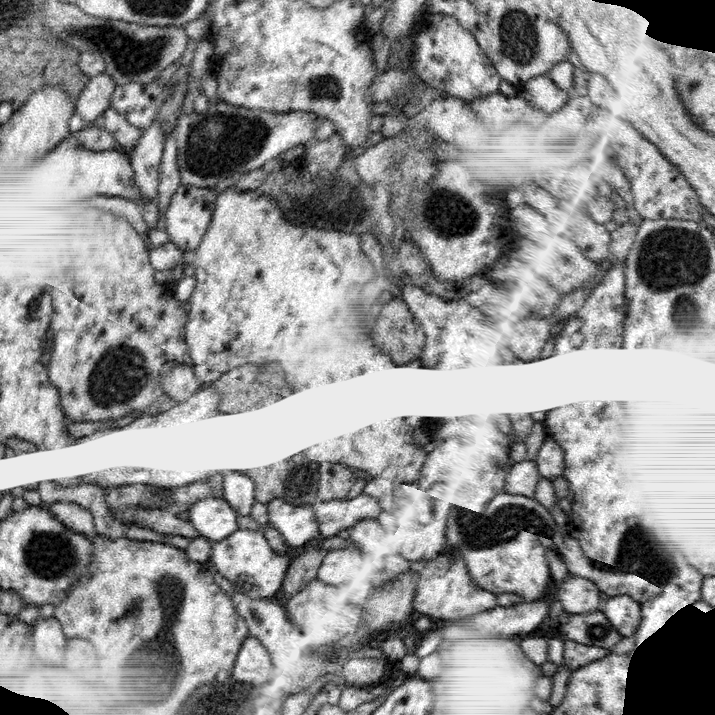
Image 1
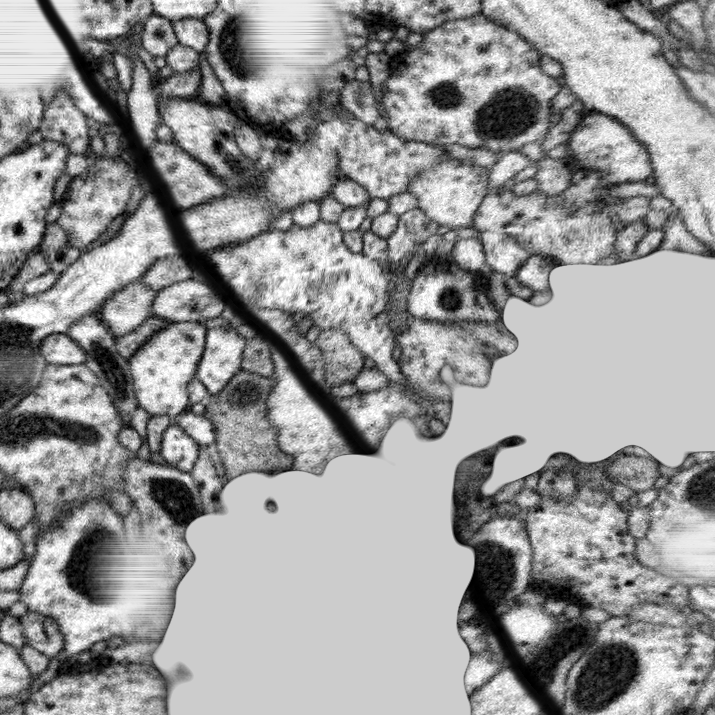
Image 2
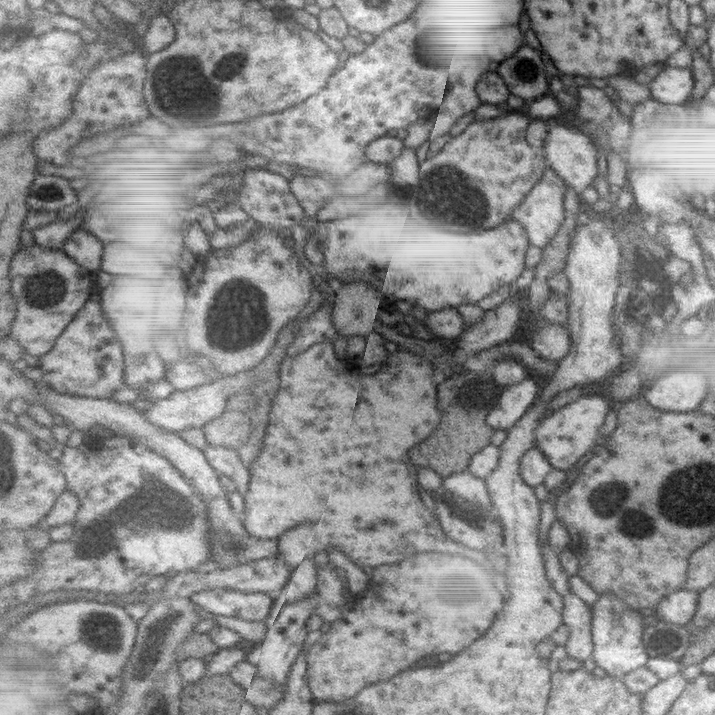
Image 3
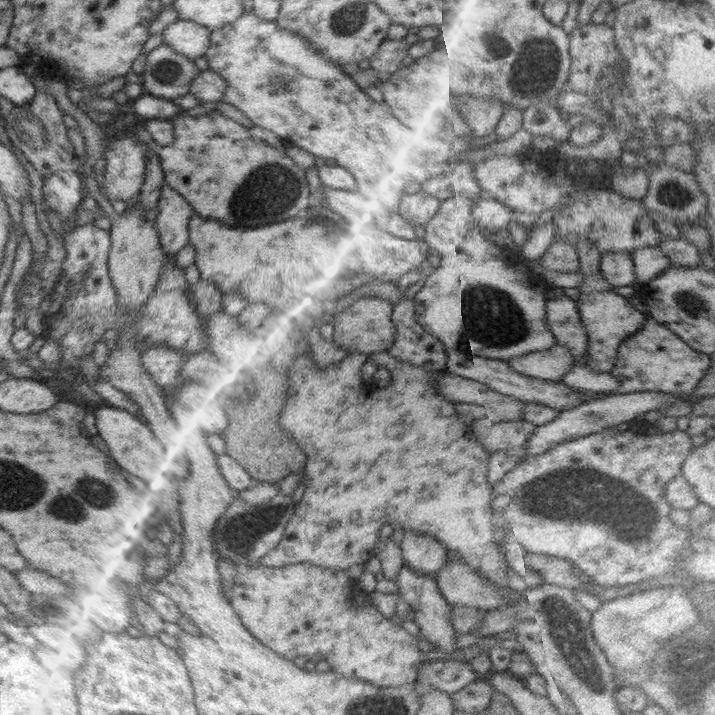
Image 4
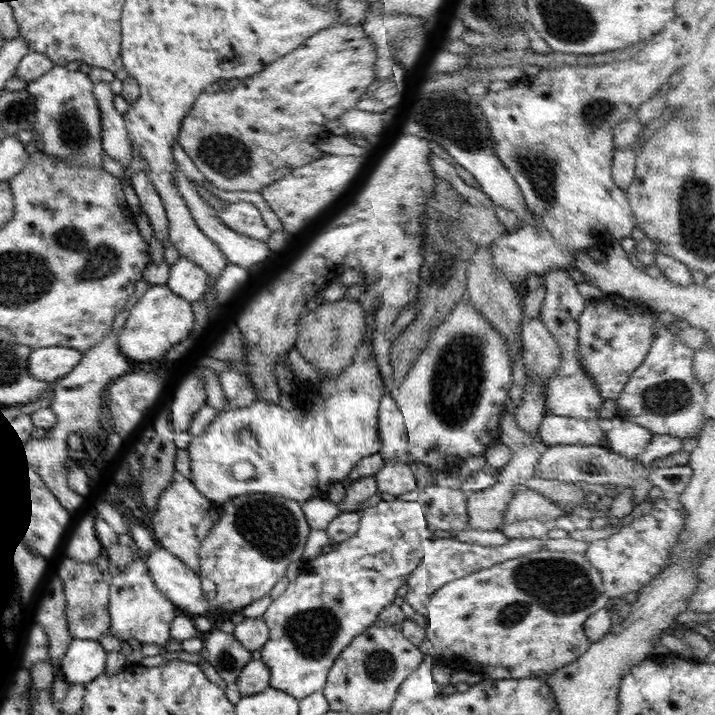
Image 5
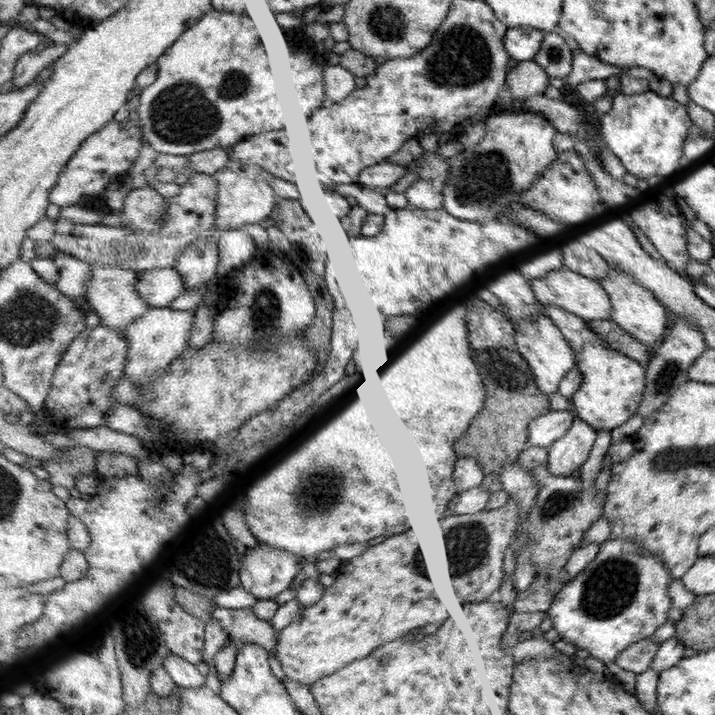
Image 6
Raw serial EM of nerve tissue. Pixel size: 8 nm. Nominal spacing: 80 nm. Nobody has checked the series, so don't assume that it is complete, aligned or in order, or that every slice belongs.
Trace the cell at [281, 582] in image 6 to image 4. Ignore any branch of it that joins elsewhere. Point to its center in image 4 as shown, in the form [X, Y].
[424, 555]

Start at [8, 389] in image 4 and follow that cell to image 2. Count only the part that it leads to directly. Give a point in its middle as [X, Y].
[59, 350]

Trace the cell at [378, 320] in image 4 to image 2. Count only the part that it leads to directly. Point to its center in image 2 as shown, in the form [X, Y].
[345, 365]

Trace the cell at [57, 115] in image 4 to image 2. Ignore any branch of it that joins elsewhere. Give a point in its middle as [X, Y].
[61, 122]

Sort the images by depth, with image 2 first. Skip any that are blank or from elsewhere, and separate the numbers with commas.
2, 6, 1, 5, 3, 4

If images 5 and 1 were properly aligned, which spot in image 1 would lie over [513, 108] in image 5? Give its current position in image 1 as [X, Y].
[234, 83]

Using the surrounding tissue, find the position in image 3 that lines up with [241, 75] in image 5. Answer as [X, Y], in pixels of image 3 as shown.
[417, 672]

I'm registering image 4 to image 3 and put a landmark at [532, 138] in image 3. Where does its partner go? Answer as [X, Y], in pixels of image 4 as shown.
[169, 138]

